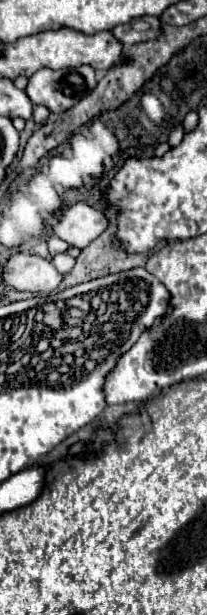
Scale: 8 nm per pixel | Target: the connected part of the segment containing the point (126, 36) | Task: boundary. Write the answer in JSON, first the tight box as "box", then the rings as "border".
{"box":[112,16,162,46],"border":[[[142,16],[142,18],[134,18],[126,24],[112,28],[112,34],[124,46],[132,46],[132,44],[146,42],[146,40],[152,40],[158,34],[162,34],[162,22],[158,16]]]}

